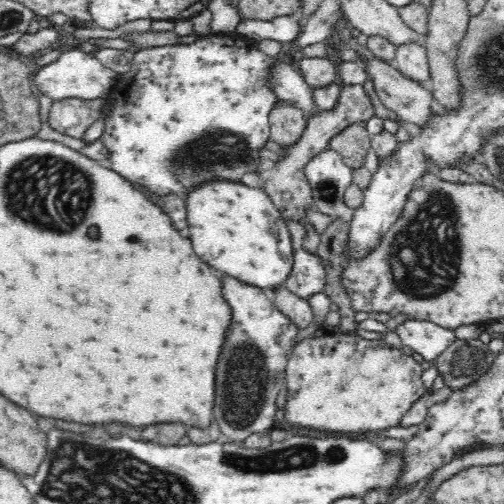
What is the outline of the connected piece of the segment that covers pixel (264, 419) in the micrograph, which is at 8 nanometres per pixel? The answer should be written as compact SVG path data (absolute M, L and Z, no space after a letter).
M219 274L221 293L228 302L230 324L216 362L213 416L228 440L242 442L251 434L272 429L276 397L285 386L285 366L300 328L274 305L268 290L230 275Z

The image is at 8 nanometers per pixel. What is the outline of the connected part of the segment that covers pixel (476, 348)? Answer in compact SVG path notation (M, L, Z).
M456 339L432 362L445 386L459 389L480 378L490 368L496 355L480 339Z

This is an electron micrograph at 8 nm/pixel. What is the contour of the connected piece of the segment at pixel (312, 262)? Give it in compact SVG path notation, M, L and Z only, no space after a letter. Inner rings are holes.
M302 248L294 252L291 269L283 285L307 300L311 294L324 291L326 277L326 269L318 255Z

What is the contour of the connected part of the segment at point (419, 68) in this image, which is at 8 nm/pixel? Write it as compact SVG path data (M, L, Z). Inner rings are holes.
M419 42L396 45L392 64L399 72L414 81L426 83L430 80L426 48Z

